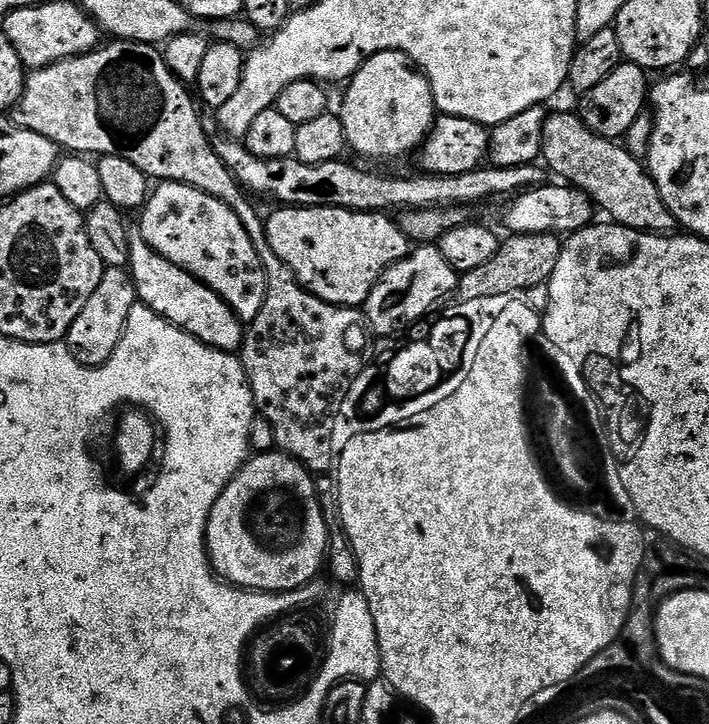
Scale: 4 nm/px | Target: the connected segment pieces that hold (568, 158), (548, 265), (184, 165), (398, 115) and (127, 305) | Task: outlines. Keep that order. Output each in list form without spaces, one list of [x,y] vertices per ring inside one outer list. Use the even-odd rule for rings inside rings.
[[[553,111],[544,123],[542,160],[547,171],[556,175],[553,177],[585,192],[593,205],[608,215],[605,217],[609,221],[632,228],[635,232],[671,233],[677,227],[677,222],[666,202],[662,202],[658,186],[648,175],[647,167],[641,161],[639,164],[622,145],[594,134],[575,111]]]
[[[530,234],[529,236],[509,235],[501,243],[498,254],[486,262],[486,266],[478,266],[478,270],[470,270],[459,277],[454,293],[459,303],[477,301],[478,298],[498,298],[499,295],[515,297],[523,294],[528,288],[547,284],[554,266],[560,257],[562,240],[559,235]]]
[[[113,39],[108,43],[112,44],[105,43],[94,52],[29,71],[24,82],[24,93],[16,107],[11,109],[10,119],[19,128],[34,130],[34,134],[50,138],[50,142],[69,153],[91,154],[96,158],[126,158],[126,162],[134,162],[134,166],[138,166],[138,170],[142,170],[142,174],[146,174],[149,181],[189,184],[210,194],[210,198],[218,198],[218,202],[234,210],[246,234],[250,234],[266,274],[266,302],[262,302],[258,318],[254,318],[247,325],[244,347],[238,353],[240,363],[244,365],[248,387],[252,390],[252,400],[256,403],[257,413],[264,416],[266,422],[270,422],[279,451],[293,456],[301,466],[313,474],[331,473],[334,468],[331,434],[336,415],[346,401],[348,391],[354,387],[354,373],[360,374],[365,371],[364,351],[368,348],[370,332],[366,327],[363,311],[360,308],[339,308],[336,304],[326,303],[313,292],[307,292],[296,281],[290,266],[286,266],[286,262],[282,262],[282,258],[278,258],[278,254],[270,250],[270,242],[264,229],[265,217],[260,217],[259,210],[247,200],[245,189],[240,187],[240,183],[230,174],[222,158],[218,158],[218,154],[213,150],[210,135],[208,136],[203,122],[200,121],[201,109],[193,93],[180,83],[179,78],[173,76],[166,66],[163,51],[151,44],[139,44],[129,40]]]
[[[379,52],[366,61],[347,81],[348,93],[344,105],[338,108],[342,126],[346,130],[348,148],[368,160],[396,160],[416,147],[423,145],[428,138],[432,123],[436,121],[438,109],[432,97],[432,85],[412,60],[401,52]]]
[[[105,268],[102,282],[90,294],[86,306],[78,318],[74,318],[74,326],[70,326],[66,343],[70,354],[85,368],[102,366],[118,350],[118,342],[126,330],[126,322],[130,318],[130,310],[137,304],[136,287],[132,281],[132,274],[127,268]]]

